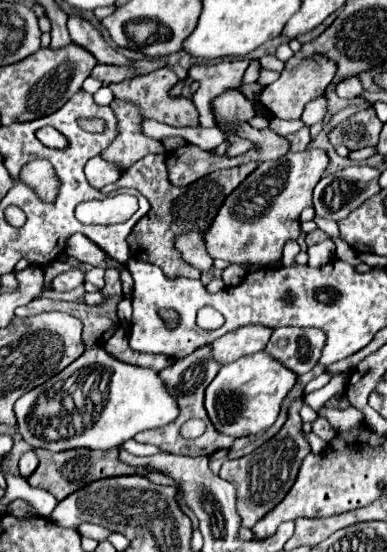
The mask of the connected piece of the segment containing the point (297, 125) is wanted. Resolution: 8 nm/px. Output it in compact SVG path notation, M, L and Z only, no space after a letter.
M275 118L275 120L271 120L271 130L277 130L277 132L281 132L281 134L295 134L295 132L299 132L301 128L303 128L305 124L303 124L303 120L299 118L299 120L281 120L281 118Z

